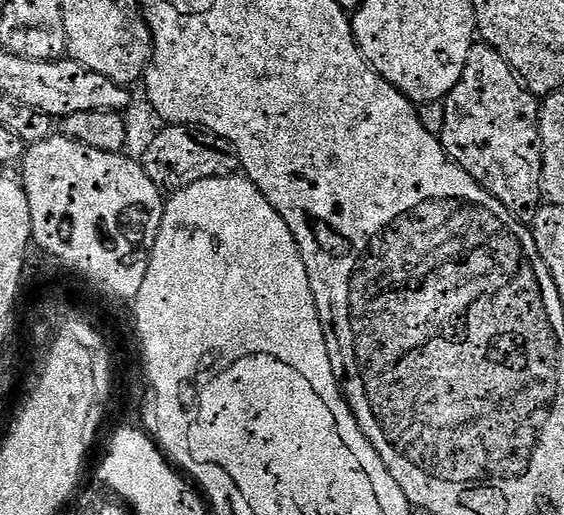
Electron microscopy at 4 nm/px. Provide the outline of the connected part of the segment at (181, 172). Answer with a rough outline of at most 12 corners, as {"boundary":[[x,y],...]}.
{"boundary":[[166,125],[140,159],[163,193],[243,170],[226,139]]}

